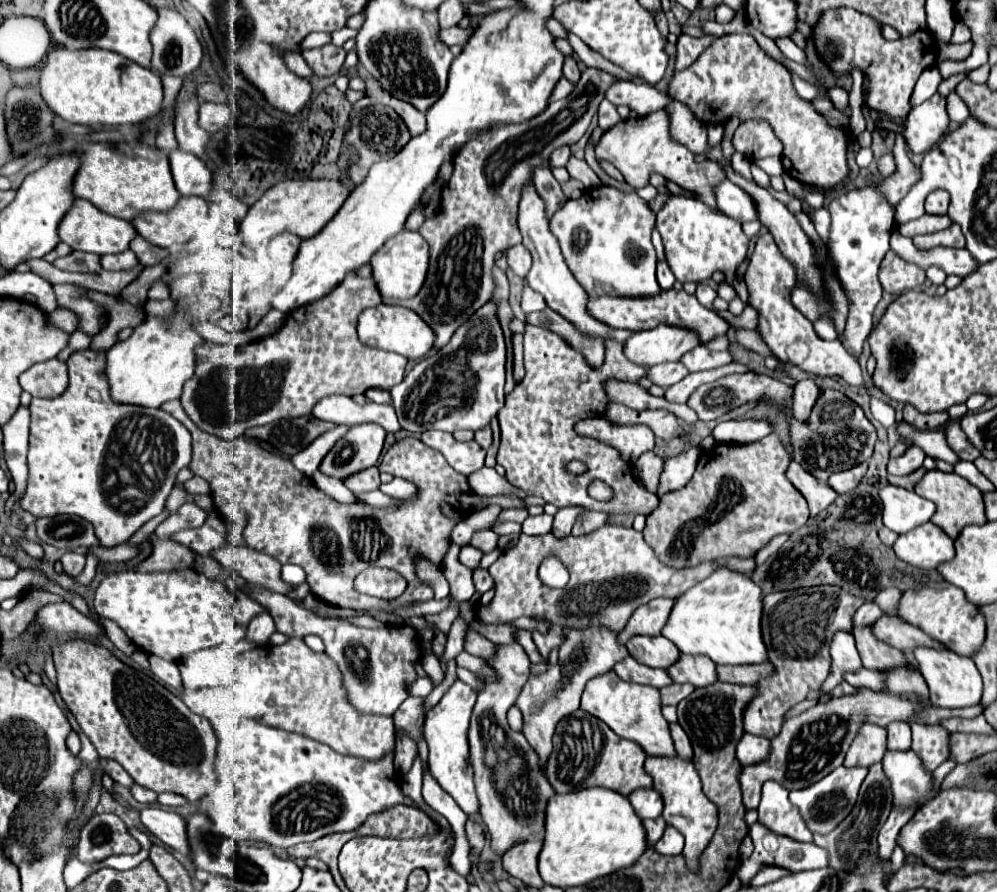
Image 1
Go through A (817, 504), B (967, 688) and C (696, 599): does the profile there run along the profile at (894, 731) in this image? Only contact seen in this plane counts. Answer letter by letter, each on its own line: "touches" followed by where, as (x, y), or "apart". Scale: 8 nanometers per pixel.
A: apart
B: apart
C: apart

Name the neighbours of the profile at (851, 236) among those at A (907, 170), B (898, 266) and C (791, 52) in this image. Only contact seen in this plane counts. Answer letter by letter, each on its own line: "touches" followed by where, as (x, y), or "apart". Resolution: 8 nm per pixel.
A: touches (883, 196)
B: touches (878, 272)
C: apart

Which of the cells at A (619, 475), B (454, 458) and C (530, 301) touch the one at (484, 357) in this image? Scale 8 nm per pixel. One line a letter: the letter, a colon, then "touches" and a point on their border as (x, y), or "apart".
A: touches (501, 407)
B: touches (436, 429)
C: apart

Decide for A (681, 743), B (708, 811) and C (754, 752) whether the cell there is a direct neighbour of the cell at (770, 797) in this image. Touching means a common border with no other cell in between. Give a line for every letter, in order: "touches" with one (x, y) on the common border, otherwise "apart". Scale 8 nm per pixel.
A: apart
B: apart
C: apart

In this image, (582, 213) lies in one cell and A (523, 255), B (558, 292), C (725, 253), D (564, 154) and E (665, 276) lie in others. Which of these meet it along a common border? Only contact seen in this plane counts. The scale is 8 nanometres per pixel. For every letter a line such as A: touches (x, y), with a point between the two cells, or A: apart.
A: apart
B: touches (564, 260)
C: touches (655, 220)
D: apart
E: touches (656, 277)

